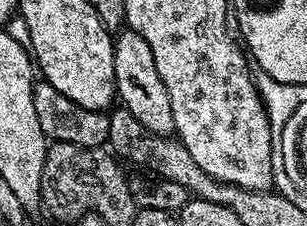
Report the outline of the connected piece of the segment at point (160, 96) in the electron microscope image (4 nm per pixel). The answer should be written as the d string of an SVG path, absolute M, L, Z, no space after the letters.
M124 28L115 35L112 47L116 96L123 109L128 110L130 116L134 116L134 120L138 120L138 124L142 124L142 128L146 128L150 134L171 135L176 125L174 112L170 108L170 92L166 92L166 84L162 84L162 76L158 76L150 44L146 44L138 32Z

